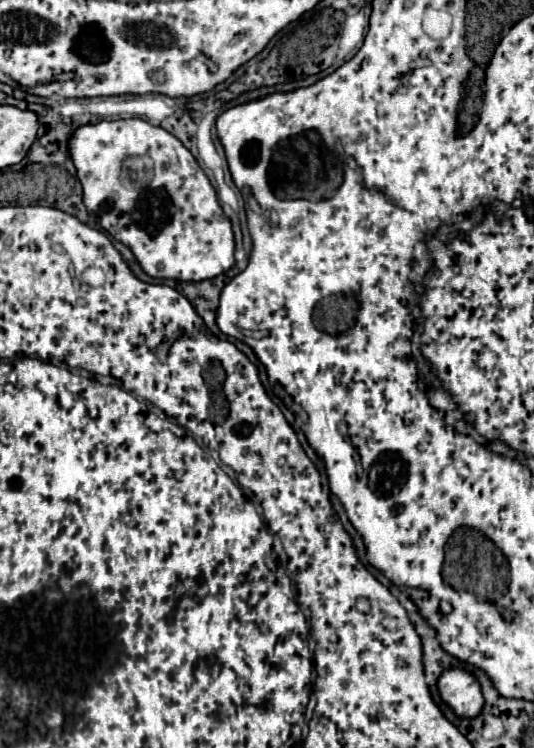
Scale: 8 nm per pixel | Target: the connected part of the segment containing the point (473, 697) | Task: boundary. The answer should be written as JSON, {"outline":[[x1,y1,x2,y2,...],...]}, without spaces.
{"outline":[[445,670,439,678,441,700,459,718,477,718,483,710,483,694,479,682,465,670]]}

